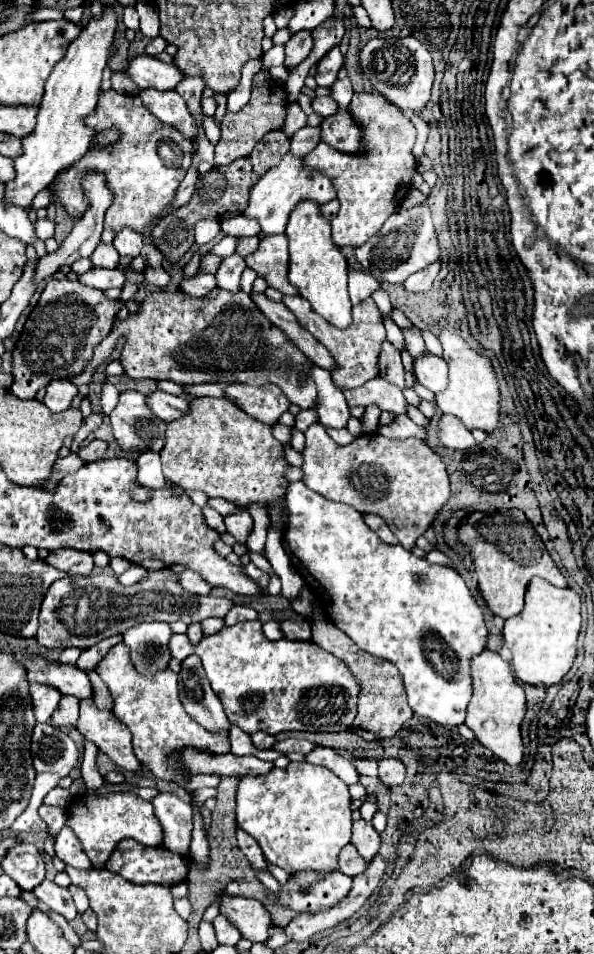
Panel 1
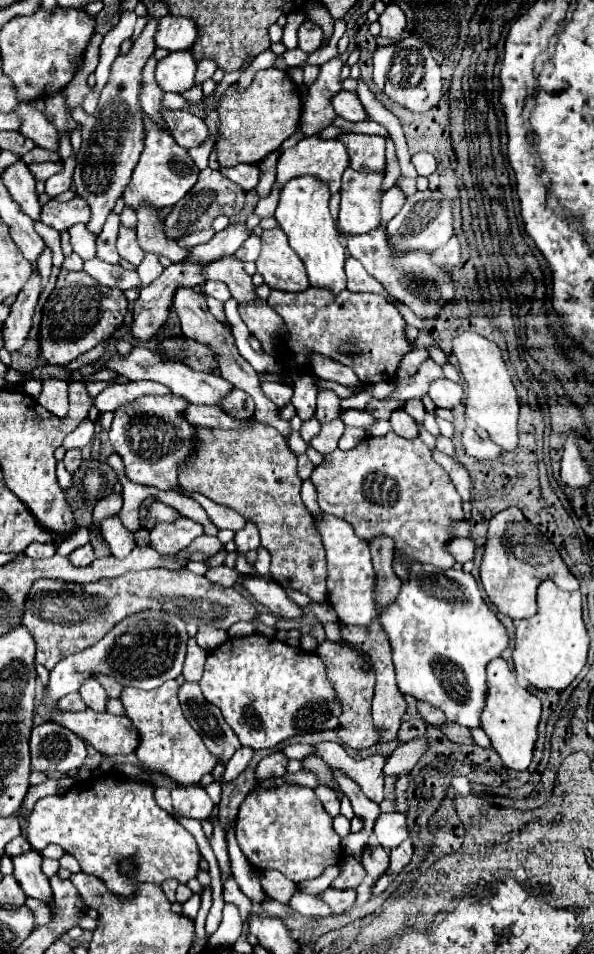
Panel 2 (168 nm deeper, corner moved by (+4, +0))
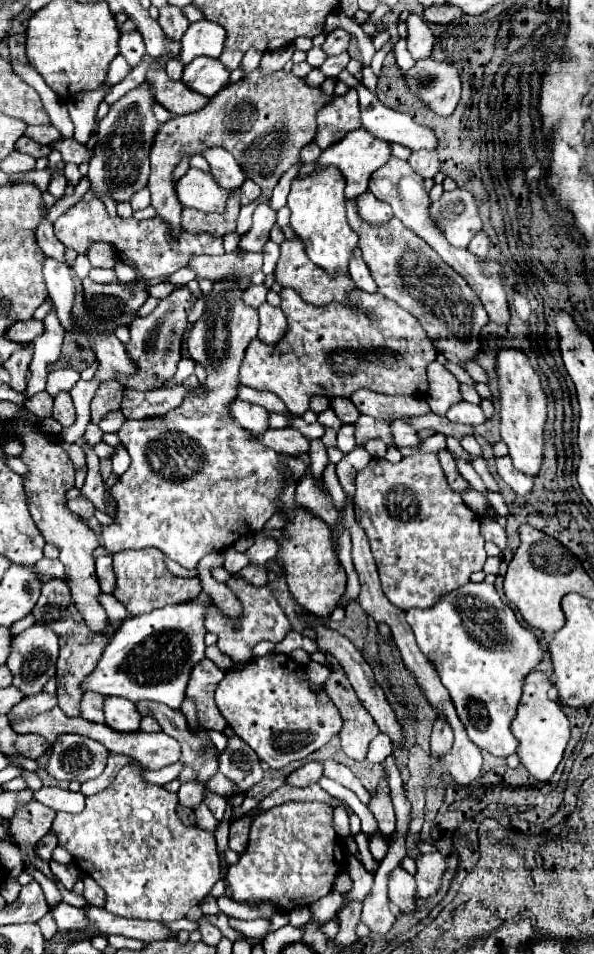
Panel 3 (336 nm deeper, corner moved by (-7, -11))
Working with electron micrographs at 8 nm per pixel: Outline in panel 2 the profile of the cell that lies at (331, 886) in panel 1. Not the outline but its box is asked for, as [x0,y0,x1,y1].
[316,886,356,914]

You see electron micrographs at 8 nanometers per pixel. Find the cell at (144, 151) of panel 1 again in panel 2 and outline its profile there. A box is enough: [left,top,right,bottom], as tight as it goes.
[122,114,200,210]

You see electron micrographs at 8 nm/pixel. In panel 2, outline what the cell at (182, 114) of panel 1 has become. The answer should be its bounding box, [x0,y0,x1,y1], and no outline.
[160,108,208,148]

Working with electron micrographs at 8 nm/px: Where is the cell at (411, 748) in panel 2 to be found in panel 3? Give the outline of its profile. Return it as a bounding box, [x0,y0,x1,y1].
[431,715,453,757]

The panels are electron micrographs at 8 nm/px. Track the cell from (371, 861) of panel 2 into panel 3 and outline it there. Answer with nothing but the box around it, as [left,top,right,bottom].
[389,867,417,913]

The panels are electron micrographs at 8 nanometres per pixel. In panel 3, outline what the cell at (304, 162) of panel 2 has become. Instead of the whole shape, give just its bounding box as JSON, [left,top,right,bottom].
[317,127,391,199]

